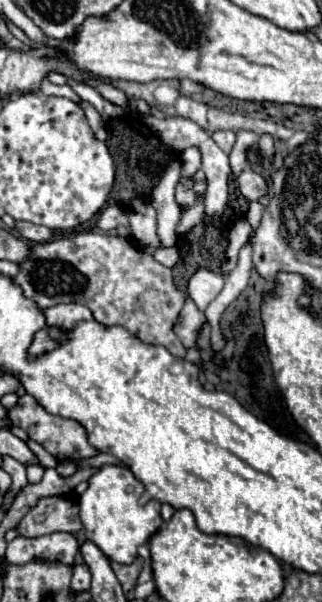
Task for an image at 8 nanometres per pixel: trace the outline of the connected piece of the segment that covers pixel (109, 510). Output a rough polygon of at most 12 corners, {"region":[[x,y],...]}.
{"region":[[104,465],[80,495],[86,539],[132,563],[162,527],[130,469]]}

